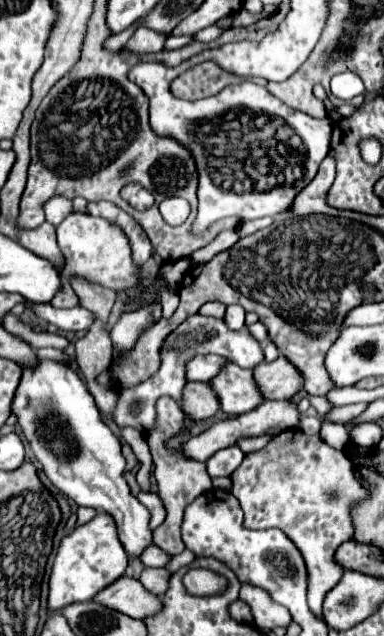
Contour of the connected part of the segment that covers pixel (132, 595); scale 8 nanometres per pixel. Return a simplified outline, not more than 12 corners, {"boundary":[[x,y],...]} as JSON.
{"boundary":[[127,576],[95,602],[139,620],[163,608],[157,594]]}

